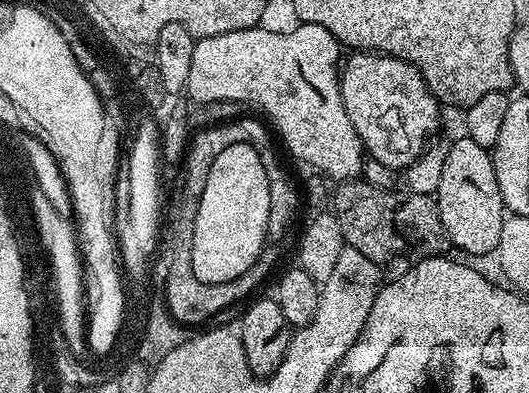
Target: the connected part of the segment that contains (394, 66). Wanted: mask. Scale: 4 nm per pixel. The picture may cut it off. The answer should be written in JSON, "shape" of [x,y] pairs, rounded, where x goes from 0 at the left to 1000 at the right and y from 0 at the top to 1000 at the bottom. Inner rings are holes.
{"shape":[[[718,135],[662,140],[667,142],[654,160],[650,153],[641,181],[645,244],[648,277],[656,277],[656,298],[664,298],[684,374],[699,405],[745,430],[771,430],[817,356],[811,351],[826,323],[836,275],[769,153]]]}

